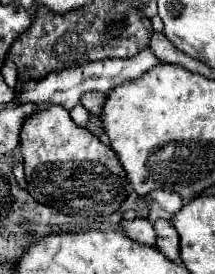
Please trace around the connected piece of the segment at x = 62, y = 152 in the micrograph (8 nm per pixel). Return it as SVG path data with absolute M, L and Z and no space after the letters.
M50 106L46 110L34 112L22 126L20 134L22 144L22 156L24 156L24 174L26 174L26 190L30 196L50 208L56 208L58 212L66 216L82 216L82 218L108 218L110 214L120 210L120 204L126 200L126 188L128 178L122 170L122 164L118 162L118 156L114 150L106 144L102 144L96 136L92 136L88 130L76 126L62 106Z

